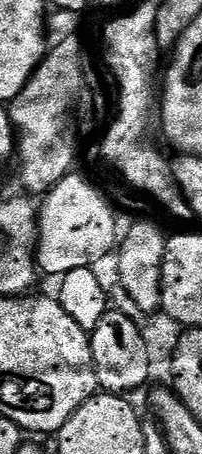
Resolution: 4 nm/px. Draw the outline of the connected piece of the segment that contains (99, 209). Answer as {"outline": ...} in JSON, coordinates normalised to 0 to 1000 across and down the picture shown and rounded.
{"outline":[[[347,385],[218,427],[183,482],[183,588],[272,615],[376,590],[460,588],[564,555],[579,469],[421,390]]]}

